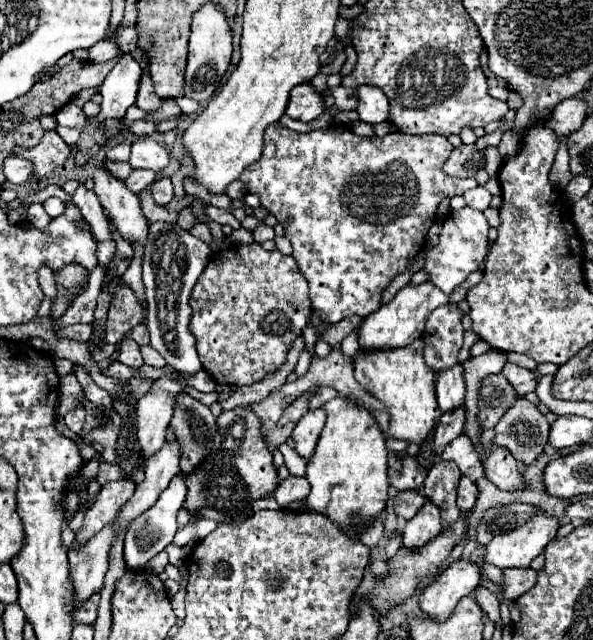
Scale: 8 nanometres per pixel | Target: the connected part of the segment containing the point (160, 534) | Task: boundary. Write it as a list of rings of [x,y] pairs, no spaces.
[[[178,474],[170,482],[170,486],[160,494],[158,502],[128,526],[126,540],[124,540],[124,560],[126,560],[126,566],[130,570],[144,570],[148,560],[152,556],[156,556],[158,552],[162,552],[174,540],[174,534],[178,530],[176,514],[182,508],[184,498],[186,498],[186,486],[184,486],[184,480],[182,480],[182,474]]]

